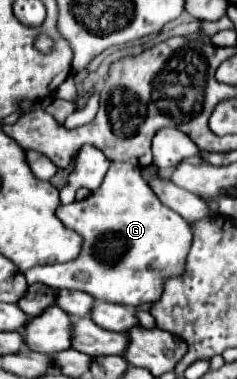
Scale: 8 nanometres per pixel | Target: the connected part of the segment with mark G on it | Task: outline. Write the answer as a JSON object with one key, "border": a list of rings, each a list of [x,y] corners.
{"border":[[[112,162],[98,190],[86,200],[58,208],[58,218],[68,230],[84,238],[82,254],[66,264],[38,266],[28,270],[28,284],[46,284],[56,290],[82,290],[96,300],[140,306],[152,304],[162,296],[166,278],[182,274],[186,254],[190,252],[192,228],[174,210],[166,208],[154,190],[144,182],[134,164]]]}

